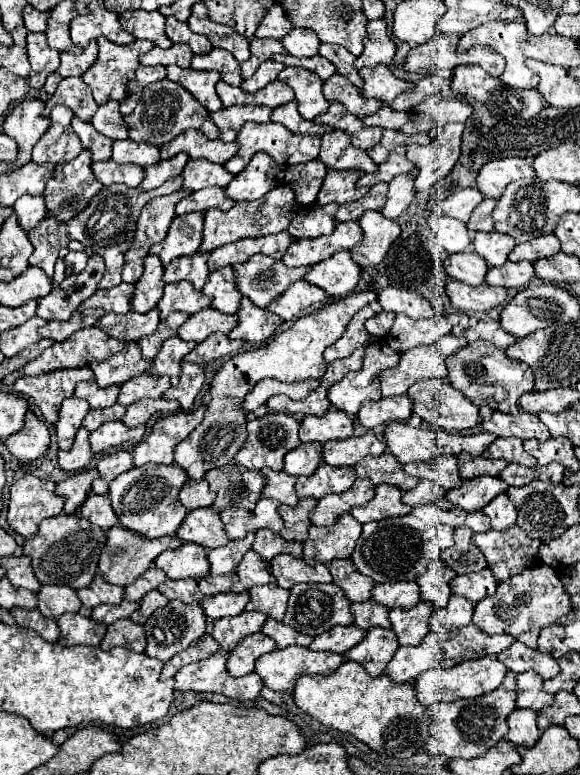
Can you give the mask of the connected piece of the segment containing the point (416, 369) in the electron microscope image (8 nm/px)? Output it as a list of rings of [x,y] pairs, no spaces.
[[[445,335],[429,347],[415,347],[411,351],[405,351],[405,355],[401,355],[401,361],[397,367],[385,369],[379,373],[381,397],[405,395],[407,389],[421,379],[445,377],[447,375],[447,365],[445,365],[447,357],[457,353],[465,345],[467,345],[465,339]]]

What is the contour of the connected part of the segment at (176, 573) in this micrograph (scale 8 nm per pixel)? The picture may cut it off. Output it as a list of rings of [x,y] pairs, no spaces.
[[[185,543],[175,551],[165,551],[155,559],[155,567],[165,571],[169,579],[201,579],[209,573],[209,561],[205,555],[205,549],[197,543]]]

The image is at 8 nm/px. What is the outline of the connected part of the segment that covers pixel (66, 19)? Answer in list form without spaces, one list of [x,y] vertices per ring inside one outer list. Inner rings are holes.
[[[59,1],[51,11],[49,11],[49,21],[47,21],[47,45],[57,51],[69,51],[73,55],[79,55],[81,49],[73,45],[69,39],[69,23],[77,15],[73,1]]]

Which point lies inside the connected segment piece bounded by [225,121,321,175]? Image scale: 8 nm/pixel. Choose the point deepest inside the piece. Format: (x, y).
(286, 148)

